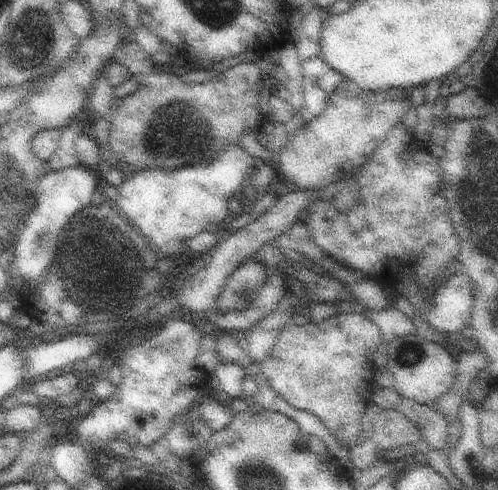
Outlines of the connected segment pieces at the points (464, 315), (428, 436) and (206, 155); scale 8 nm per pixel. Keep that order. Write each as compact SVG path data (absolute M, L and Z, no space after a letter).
M467 274L451 276L435 294L433 302L425 302L429 308L425 312L425 322L443 334L461 332L471 324L471 312L475 306L475 298L471 292L471 282Z
M403 398L397 406L399 414L403 414L411 424L415 424L421 430L421 440L429 444L429 450L443 450L449 436L447 420L441 412L431 410L429 406L423 406L415 400Z
M133 32L131 40L121 42L113 54L117 64L123 64L137 88L117 102L117 110L109 118L109 150L117 158L117 166L129 168L127 172L139 172L149 168L177 170L181 166L193 166L207 162L227 146L239 144L243 132L251 132L259 126L259 100L263 88L263 72L251 64L241 62L231 70L217 74L205 84L185 84L181 76L155 70L151 56L137 46Z

